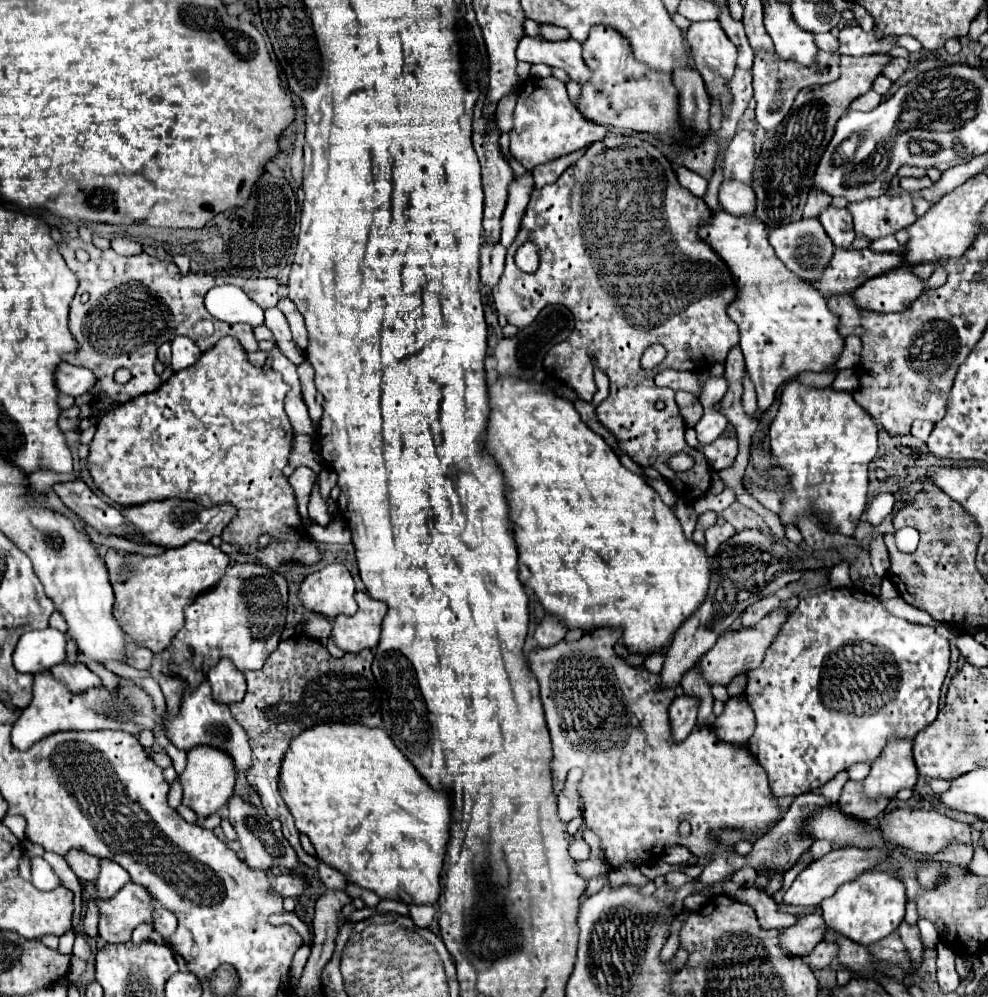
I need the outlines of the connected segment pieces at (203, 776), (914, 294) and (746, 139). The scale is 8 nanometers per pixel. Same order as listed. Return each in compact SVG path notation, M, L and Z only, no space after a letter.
M211 746L191 748L187 752L187 766L185 766L183 774L179 776L179 782L183 786L183 804L189 806L199 818L207 818L207 816L219 812L227 804L227 800L233 796L235 766L223 752L219 752Z
M897 268L867 280L853 292L859 306L875 312L903 312L921 296L923 288L939 288L945 282L945 272L933 272L927 280L915 276L909 268Z
M739 130L723 152L723 180L739 180L751 186L755 160L755 134L751 130Z

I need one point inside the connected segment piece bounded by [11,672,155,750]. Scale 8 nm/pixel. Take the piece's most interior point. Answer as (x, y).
(53, 709)

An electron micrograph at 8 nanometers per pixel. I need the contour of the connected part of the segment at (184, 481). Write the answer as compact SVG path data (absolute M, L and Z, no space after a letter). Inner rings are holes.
M221 338L213 348L203 352L191 368L175 372L155 392L137 396L115 412L107 412L99 418L87 458L91 478L103 494L125 508L167 498L195 500L205 508L229 502L237 506L239 514L227 530L223 530L223 542L239 544L241 552L255 554L261 564L273 570L288 561L311 566L321 554L301 524L293 488L283 474L293 440L293 430L283 410L283 400L289 390L291 386L285 384L277 372L263 372L263 368L251 366L235 338ZM259 534L271 534L275 542L259 548Z

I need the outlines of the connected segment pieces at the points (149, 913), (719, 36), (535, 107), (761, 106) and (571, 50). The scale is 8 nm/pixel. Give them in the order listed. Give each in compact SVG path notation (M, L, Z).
M127 882L111 900L99 904L99 936L107 942L129 942L131 932L147 922L153 924L153 902L143 886Z
M717 20L691 22L691 26L687 30L687 42L689 42L691 54L695 60L695 68L703 76L707 90L721 102L721 108L727 108L727 104L731 102L731 96L725 90L725 82L733 76L733 70L735 70L735 58L737 58L735 44L727 38L727 34L723 32L723 28Z
M529 76L527 80L521 82L517 106L513 112L513 130L509 132L509 150L513 158L527 170L533 170L539 164L547 164L583 146L603 140L605 134L607 134L605 126L587 122L583 118L583 114L569 100L565 84L559 82L557 78Z
M759 52L753 62L753 98L757 100L757 122L763 126L767 132L775 132L775 128L783 122L785 114L791 110L793 100L797 92L805 86L813 84L827 84L833 82L839 76L839 54L829 54L829 52L819 52L819 58L811 66L801 66L795 62L785 62L779 60L777 54L769 52Z
M523 36L517 46L517 60L525 60L529 64L547 64L547 66L563 66L571 80L585 84L591 80L591 68L587 68L581 44L573 38L561 42L537 40L531 36Z

